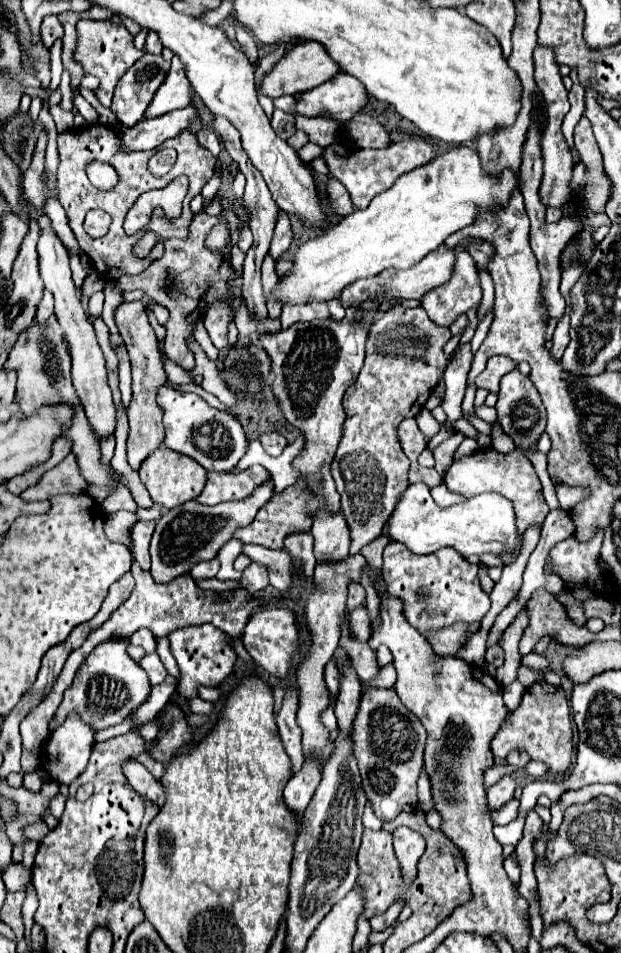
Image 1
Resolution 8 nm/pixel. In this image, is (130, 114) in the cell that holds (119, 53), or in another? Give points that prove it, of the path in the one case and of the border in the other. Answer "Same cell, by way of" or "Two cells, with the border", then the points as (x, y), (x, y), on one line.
Two cells, with the border (110, 107), (119, 80), (122, 79), (123, 74), (126, 74), (127, 70), (144, 53)

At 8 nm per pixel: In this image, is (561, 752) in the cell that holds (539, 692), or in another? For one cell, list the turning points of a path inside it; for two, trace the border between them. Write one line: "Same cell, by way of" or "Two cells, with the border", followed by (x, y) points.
Same cell, by way of (544, 716), (557, 754)

